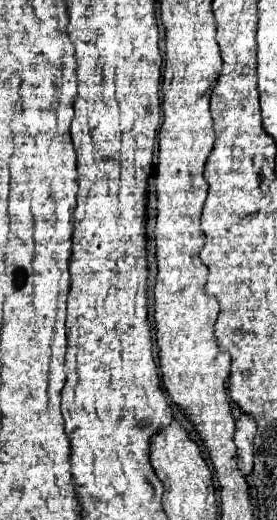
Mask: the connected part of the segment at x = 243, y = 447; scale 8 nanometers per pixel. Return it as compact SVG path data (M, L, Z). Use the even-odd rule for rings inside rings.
M242 414L236 420L234 442L236 442L236 448L238 448L238 460L236 462L238 462L238 468L244 474L250 474L250 470L252 470L252 460L254 460L252 440L254 440L254 434L256 434L256 422L252 420L252 416Z

